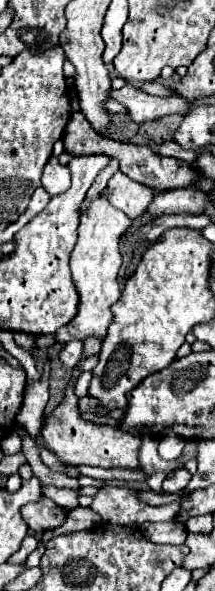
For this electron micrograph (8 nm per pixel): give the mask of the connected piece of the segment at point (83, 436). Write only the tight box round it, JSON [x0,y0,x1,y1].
[43,369,141,471]

